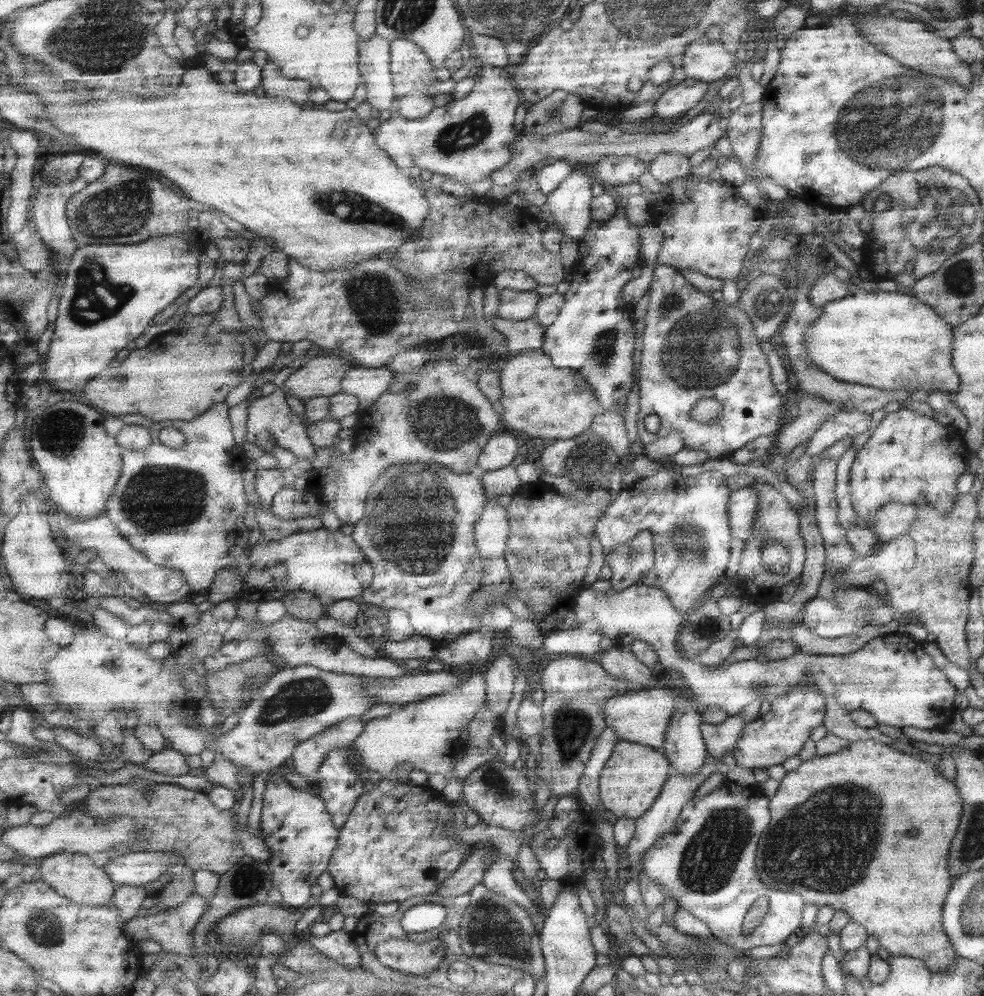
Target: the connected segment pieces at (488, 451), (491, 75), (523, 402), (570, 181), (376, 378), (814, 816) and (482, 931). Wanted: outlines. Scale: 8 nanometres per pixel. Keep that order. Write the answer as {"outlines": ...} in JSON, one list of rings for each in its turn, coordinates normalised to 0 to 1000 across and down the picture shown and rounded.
{"outlines":[[[[513,433],[502,436],[492,448],[491,455],[486,460],[486,466],[482,468],[479,475],[489,478],[493,474],[518,467],[526,457],[526,451],[526,443],[522,436]]],[[[491,65],[486,78],[474,97],[443,107],[433,118],[419,120],[400,113],[381,131],[383,143],[412,172],[426,168],[474,185],[497,179],[519,162],[524,137],[520,122],[528,96],[511,67]]],[[[533,351],[522,357],[512,358],[508,384],[511,392],[509,407],[513,428],[521,434],[532,434],[533,439],[541,438],[565,443],[577,442],[598,433],[605,419],[611,414],[610,405],[598,383],[584,371],[564,368],[560,359],[549,352]]],[[[584,167],[581,175],[567,186],[563,193],[555,196],[559,207],[558,221],[567,226],[573,237],[578,237],[585,244],[598,235],[603,222],[601,215],[602,179],[598,168]]],[[[362,367],[349,383],[349,394],[367,402],[367,412],[376,411],[400,386],[403,373],[394,368],[370,369]]],[[[876,743],[865,745],[858,753],[850,757],[829,758],[825,763],[815,764],[814,767],[801,774],[789,797],[782,803],[784,817],[783,825],[775,833],[774,841],[770,845],[772,853],[768,857],[768,871],[774,882],[774,886],[783,893],[805,894],[813,898],[818,908],[829,908],[829,910],[845,910],[847,914],[857,914],[864,921],[863,926],[870,926],[876,930],[883,940],[892,944],[893,949],[907,960],[918,960],[935,963],[946,975],[958,975],[974,962],[963,939],[959,937],[956,920],[957,906],[967,890],[968,883],[963,876],[963,851],[965,845],[974,833],[976,819],[978,819],[978,803],[972,795],[970,785],[959,782],[953,777],[954,773],[945,764],[939,764],[922,756],[911,755],[904,749],[890,745],[889,743]]],[[[494,894],[493,902],[477,902],[478,912],[474,915],[468,940],[472,956],[481,965],[496,966],[525,972],[533,978],[541,979],[544,984],[552,984],[554,979],[554,964],[548,947],[548,939],[544,934],[544,928],[533,912],[528,912],[513,900],[508,900],[499,894]]]]}

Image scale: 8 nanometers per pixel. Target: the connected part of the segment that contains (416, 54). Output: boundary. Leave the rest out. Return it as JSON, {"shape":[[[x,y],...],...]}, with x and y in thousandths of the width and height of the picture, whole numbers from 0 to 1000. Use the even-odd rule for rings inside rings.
{"shape":[[[405,38],[398,43],[398,72],[400,75],[401,95],[404,99],[430,90],[433,94],[441,94],[439,86],[443,84],[444,66],[441,66],[435,53],[419,39]]]}

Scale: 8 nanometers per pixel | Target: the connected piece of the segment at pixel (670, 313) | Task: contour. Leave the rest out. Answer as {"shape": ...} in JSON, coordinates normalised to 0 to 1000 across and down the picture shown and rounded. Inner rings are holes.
{"shape":[[[667,266],[658,295],[660,295],[661,299],[659,300],[659,309],[654,318],[657,327],[654,329],[654,334],[652,335],[653,352],[650,362],[650,377],[648,378],[648,382],[650,382],[650,414],[648,415],[649,419],[647,423],[647,440],[652,444],[652,447],[657,448],[661,446],[661,444],[665,444],[670,440],[675,440],[678,436],[681,436],[686,432],[686,434],[691,437],[691,440],[694,440],[695,449],[697,449],[697,451],[717,454],[720,462],[730,462],[743,460],[747,453],[771,438],[783,438],[786,435],[789,435],[792,431],[790,422],[793,420],[793,416],[800,412],[800,409],[797,408],[799,401],[798,398],[788,391],[787,386],[785,385],[785,381],[783,380],[784,370],[779,363],[779,355],[777,355],[772,348],[772,341],[767,336],[765,325],[764,322],[761,321],[761,318],[748,308],[744,309],[744,307],[740,307],[740,305],[736,304],[734,300],[726,301],[722,294],[718,295],[711,291],[707,291],[707,289],[705,289],[684,267]],[[715,399],[726,399],[735,406],[735,413],[731,418],[729,418],[727,422],[723,422],[723,424],[718,424],[717,426],[707,424],[704,420],[701,420],[702,410]],[[660,416],[667,416],[667,418],[671,420],[671,430],[667,435],[660,435],[654,429],[654,420]]]}

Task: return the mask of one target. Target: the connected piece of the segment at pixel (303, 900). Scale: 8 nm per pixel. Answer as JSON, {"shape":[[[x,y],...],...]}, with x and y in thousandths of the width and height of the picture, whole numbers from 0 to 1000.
{"shape":[[[273,777],[266,840],[276,855],[272,864],[277,873],[278,890],[288,899],[289,908],[305,914],[319,907],[319,890],[334,873],[345,848],[346,834],[329,801],[299,791],[285,777]]]}

